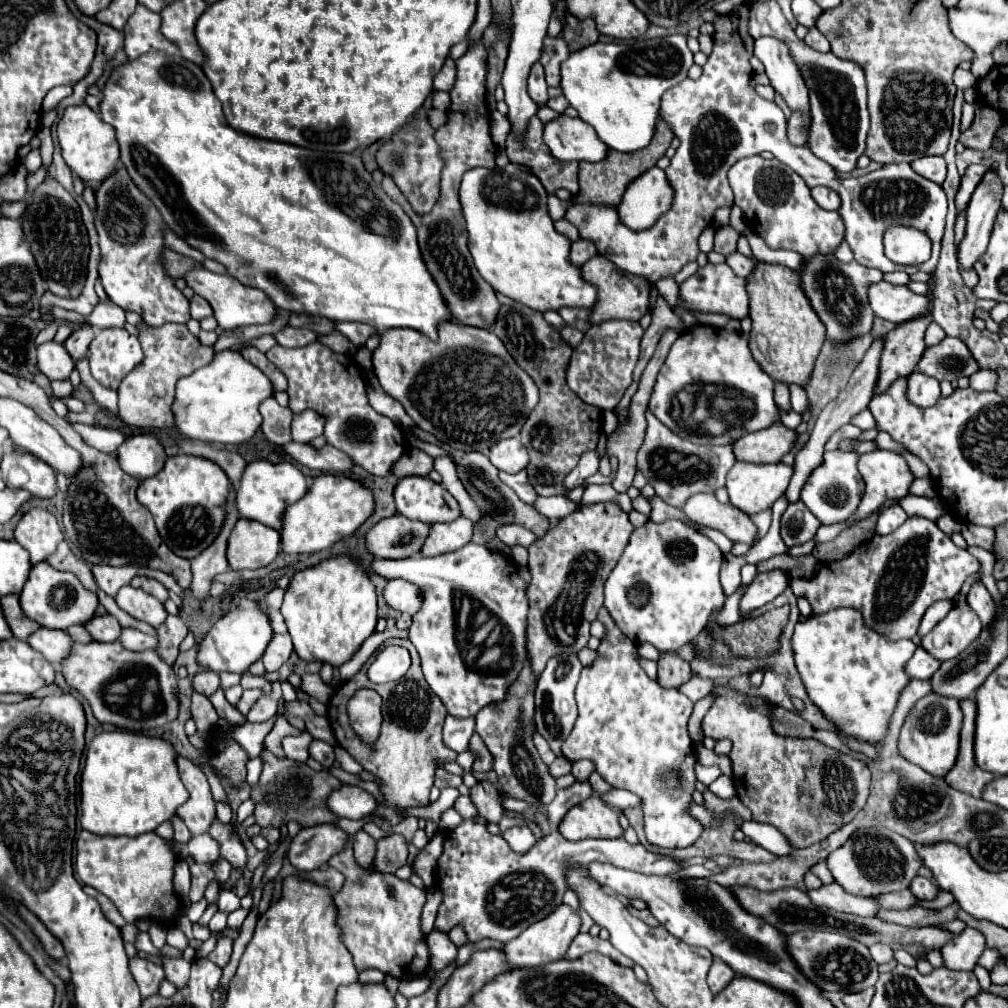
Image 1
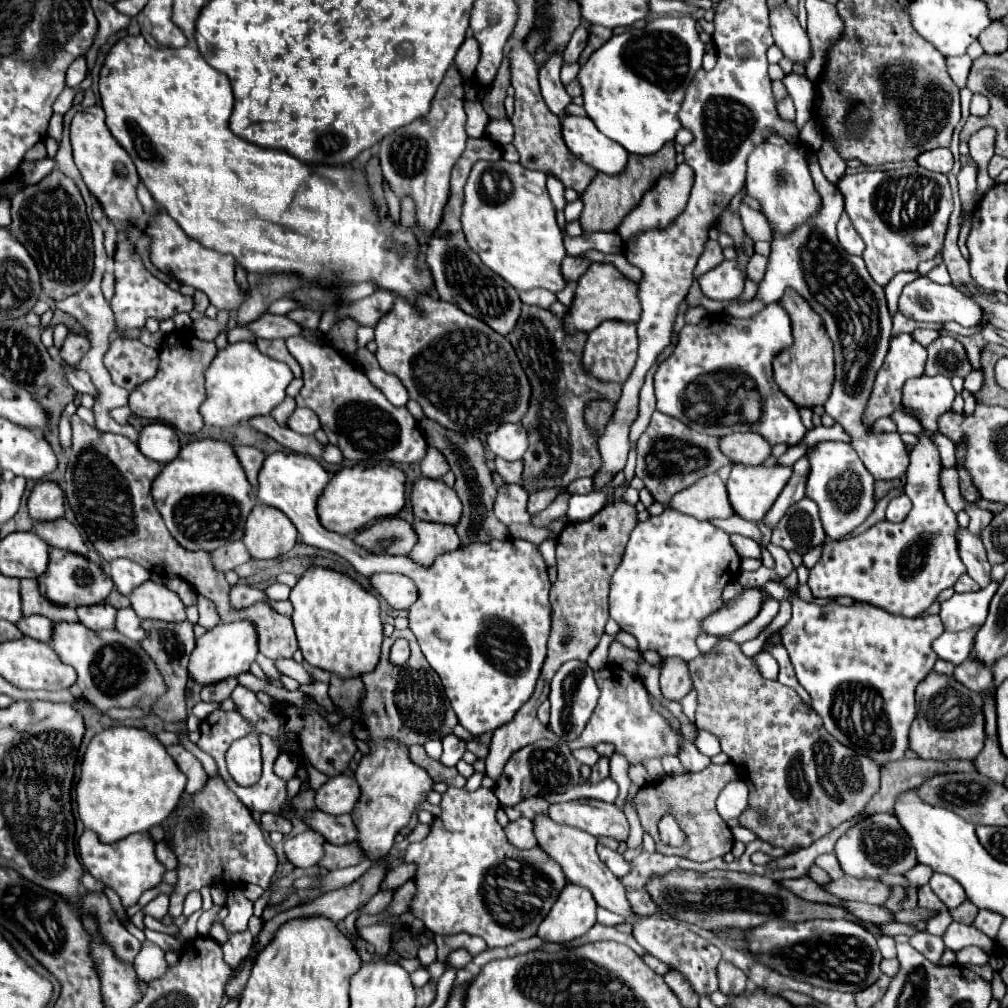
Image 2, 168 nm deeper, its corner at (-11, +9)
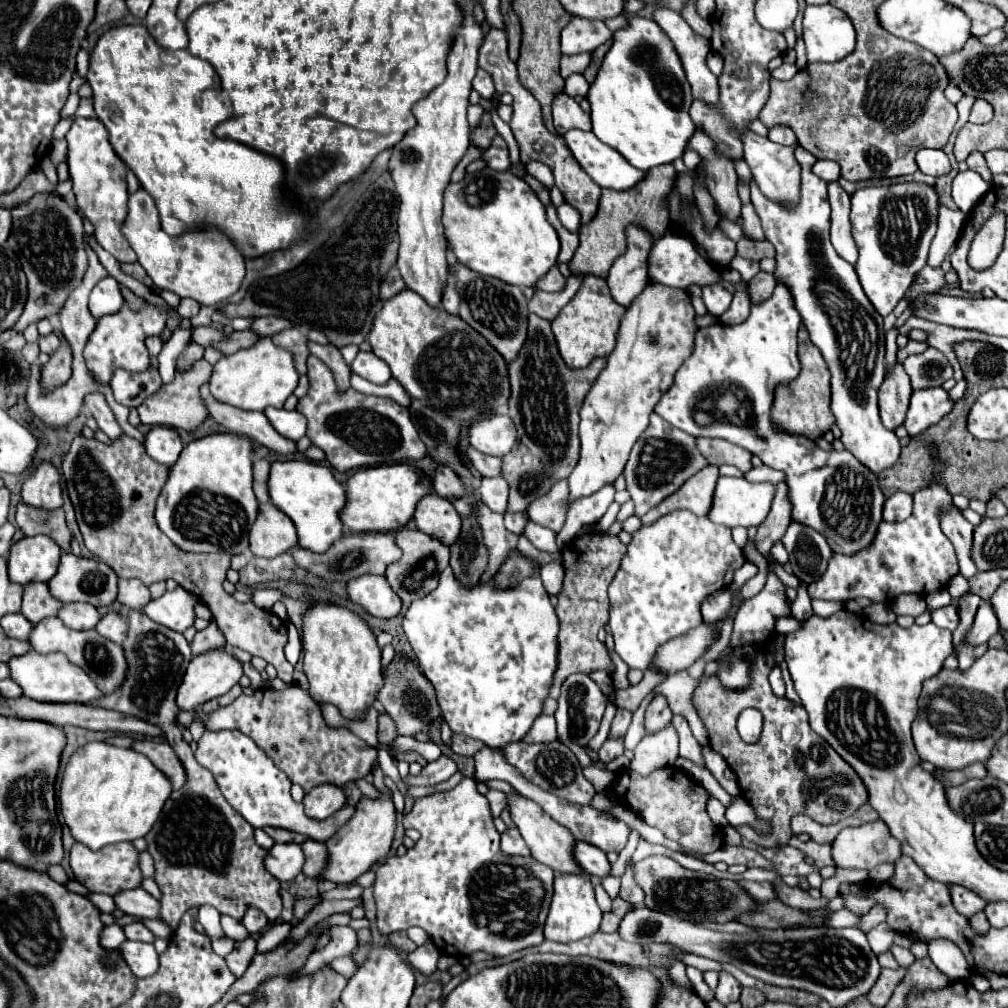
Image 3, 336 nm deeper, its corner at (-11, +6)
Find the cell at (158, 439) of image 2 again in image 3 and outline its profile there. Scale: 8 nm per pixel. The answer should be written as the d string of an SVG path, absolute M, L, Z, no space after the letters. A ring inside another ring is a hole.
M153 427L145 437L145 449L155 461L171 467L179 459L183 443L173 427Z

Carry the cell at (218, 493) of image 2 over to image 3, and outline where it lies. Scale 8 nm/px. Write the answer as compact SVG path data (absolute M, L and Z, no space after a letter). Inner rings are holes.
M215 433L191 441L177 463L169 471L169 479L157 499L155 519L159 529L183 551L193 553L213 553L227 551L229 555L239 555L249 549L249 531L257 519L257 499L251 489L253 485L253 443L237 433Z

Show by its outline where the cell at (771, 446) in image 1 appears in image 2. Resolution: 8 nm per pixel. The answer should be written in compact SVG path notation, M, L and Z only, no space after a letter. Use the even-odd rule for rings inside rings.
M739 432L721 438L719 448L737 464L747 464L747 466L761 466L769 456L773 446L763 440L763 436L751 434L751 432Z

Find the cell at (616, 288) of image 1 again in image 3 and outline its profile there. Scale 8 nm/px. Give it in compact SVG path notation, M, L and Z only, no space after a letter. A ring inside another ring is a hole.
M593 275L585 277L581 289L571 299L571 303L567 303L561 309L561 313L555 317L555 321L551 321L551 329L553 329L559 353L567 363L567 367L583 369L595 357L607 357L615 347L615 337L617 337L617 329L623 313L625 313L625 307L613 301L605 279L597 279Z

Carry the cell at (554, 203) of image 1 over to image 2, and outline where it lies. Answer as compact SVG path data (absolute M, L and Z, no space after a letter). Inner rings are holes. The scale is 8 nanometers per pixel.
M549 176L549 178L547 178L547 190L549 190L549 196L551 196L553 206L555 206L557 210L563 210L565 204L567 204L567 200L565 200L565 186L563 186L557 178Z

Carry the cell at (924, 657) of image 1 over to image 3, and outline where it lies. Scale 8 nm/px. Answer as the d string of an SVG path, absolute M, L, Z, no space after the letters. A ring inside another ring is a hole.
M983 601L981 607L979 607L979 611L977 611L973 629L967 633L967 643L971 643L971 645L985 643L985 641L989 641L989 637L995 635L997 631L999 631L999 621L997 621L997 617L995 617L995 611L993 611L991 603Z

